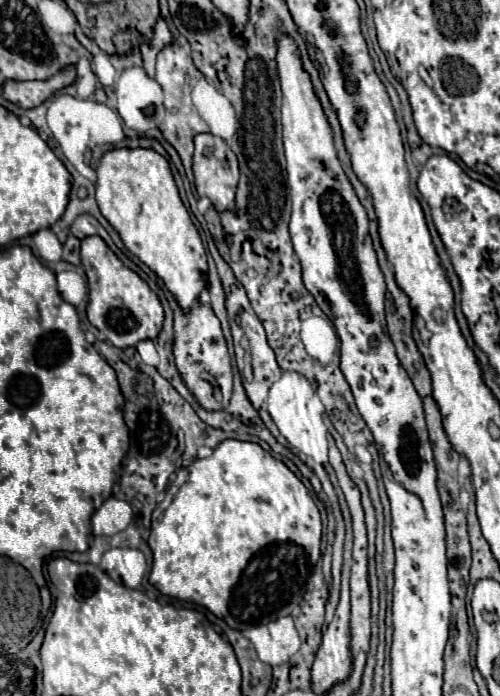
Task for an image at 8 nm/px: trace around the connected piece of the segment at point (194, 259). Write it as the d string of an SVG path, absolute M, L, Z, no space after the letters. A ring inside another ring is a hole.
M112 150L98 166L96 202L132 256L144 262L166 284L182 312L188 312L206 288L206 252L196 226L184 208L170 166L154 150Z

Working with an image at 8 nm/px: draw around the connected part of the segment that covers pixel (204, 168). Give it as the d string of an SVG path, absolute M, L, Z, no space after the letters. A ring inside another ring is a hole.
M198 134L194 138L194 184L200 198L208 198L218 212L226 212L234 204L234 190L238 184L238 162L234 152L226 146L226 142L214 134Z

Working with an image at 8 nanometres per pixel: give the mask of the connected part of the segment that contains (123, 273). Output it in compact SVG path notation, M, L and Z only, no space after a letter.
M88 236L88 240L84 240L80 246L80 258L88 276L90 300L86 314L90 324L104 332L104 336L118 348L136 346L140 340L156 338L162 328L164 310L148 284L138 274L128 270L100 236Z

